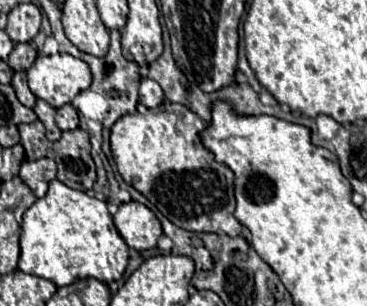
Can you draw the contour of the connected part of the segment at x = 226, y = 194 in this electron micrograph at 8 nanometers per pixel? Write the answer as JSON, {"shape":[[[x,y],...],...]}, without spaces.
{"shape":[[[163,102],[161,106],[173,106],[173,110],[151,110],[133,112],[121,116],[111,128],[111,152],[117,164],[119,174],[127,184],[139,190],[157,210],[167,216],[173,224],[193,230],[193,232],[215,232],[215,234],[229,234],[239,236],[243,226],[235,220],[235,196],[233,196],[233,174],[225,164],[219,164],[211,158],[211,152],[199,142],[199,130],[203,130],[205,122],[187,106]]]}

